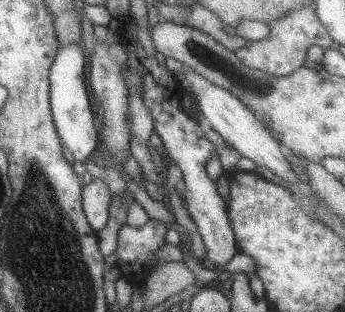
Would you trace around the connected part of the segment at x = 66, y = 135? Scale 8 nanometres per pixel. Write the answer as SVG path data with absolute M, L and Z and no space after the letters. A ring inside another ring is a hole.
M81 43L60 46L49 67L49 104L53 123L60 142L66 145L74 161L85 162L94 153L98 135L84 85L84 53Z

